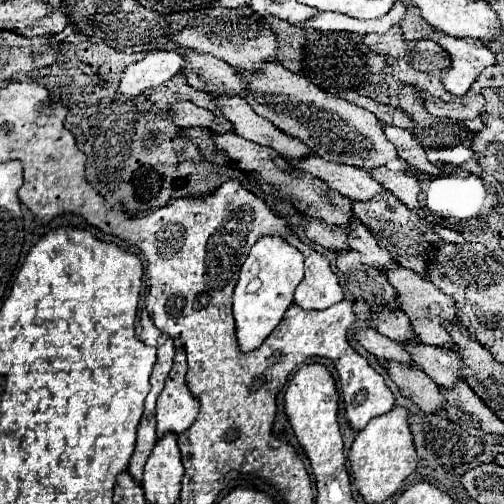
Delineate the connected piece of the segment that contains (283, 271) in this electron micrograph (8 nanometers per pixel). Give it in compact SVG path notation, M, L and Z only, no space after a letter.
M262 236L242 264L238 284L234 288L234 320L236 336L242 352L258 348L266 336L278 326L284 312L292 304L294 290L304 278L304 256L282 236Z

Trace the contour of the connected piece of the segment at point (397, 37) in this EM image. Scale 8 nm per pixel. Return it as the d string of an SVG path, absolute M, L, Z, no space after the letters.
M394 26L386 34L366 34L364 42L368 46L372 46L374 52L380 52L384 56L394 56L394 58L406 56L408 50L410 50L408 40L404 40L404 36L402 36L400 26Z

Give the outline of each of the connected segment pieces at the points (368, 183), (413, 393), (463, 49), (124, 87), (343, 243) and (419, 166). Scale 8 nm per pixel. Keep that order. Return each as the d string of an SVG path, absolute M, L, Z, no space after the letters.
M310 156L294 166L298 170L310 172L312 176L324 180L330 188L340 190L340 194L344 194L356 202L372 200L374 196L384 192L384 188L380 188L380 184L376 180L372 180L368 170L362 170L356 166L328 162L320 156Z
M390 362L388 374L394 380L394 384L400 388L400 392L412 402L416 402L424 412L436 414L446 406L446 398L442 396L440 386L436 386L436 382L428 378L428 374L424 376L420 368L416 366L404 368L402 364Z
M436 32L436 40L452 56L452 68L444 76L444 88L454 96L464 96L476 82L480 72L494 64L494 54L480 42L452 38L448 34Z
M166 50L150 52L144 60L128 66L122 72L118 92L124 96L136 96L150 86L160 86L178 72L182 72L184 64L186 60L178 52L166 52Z
M308 220L306 226L306 234L308 238L312 238L314 242L318 242L320 246L334 250L334 252L348 252L348 230L344 230L342 226L336 224L326 224L320 220Z
M384 126L384 134L396 146L400 158L406 160L410 166L414 166L418 172L426 172L430 176L440 176L442 174L438 166L428 162L424 148L414 140L414 136L408 130L396 128L396 126Z

